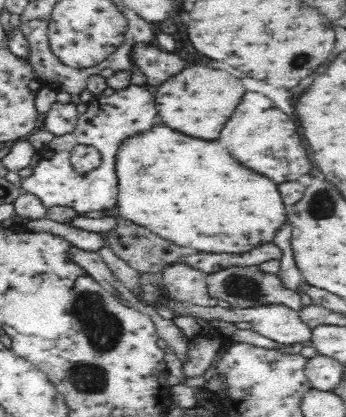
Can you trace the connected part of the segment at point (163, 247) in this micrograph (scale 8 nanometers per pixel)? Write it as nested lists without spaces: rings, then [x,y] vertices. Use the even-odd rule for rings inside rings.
[[[118,215],[112,221],[112,227],[109,227],[109,230],[106,230],[103,235],[104,246],[109,248],[119,260],[122,260],[127,266],[140,272],[141,275],[161,274],[165,268],[178,262],[179,257],[193,252],[193,250],[187,250],[187,247],[181,248],[181,246],[177,246],[172,242],[161,240],[156,234],[151,234],[143,226],[139,226],[135,221],[128,220],[121,215]]]

